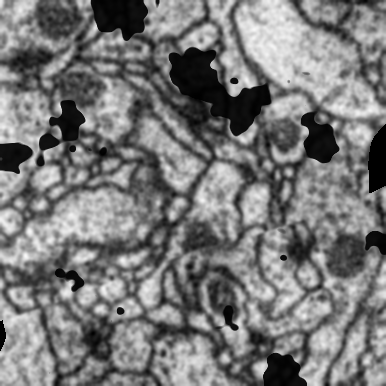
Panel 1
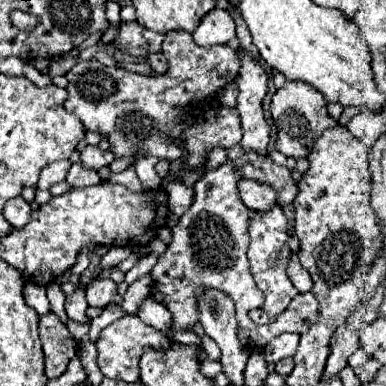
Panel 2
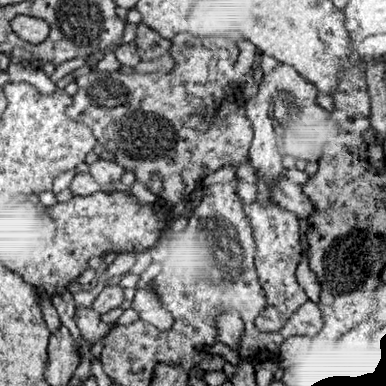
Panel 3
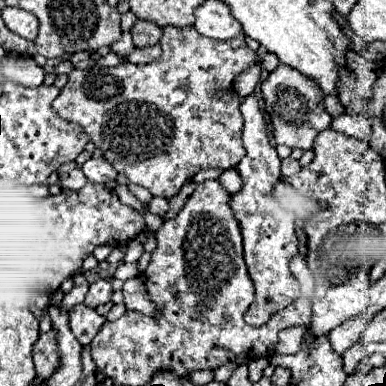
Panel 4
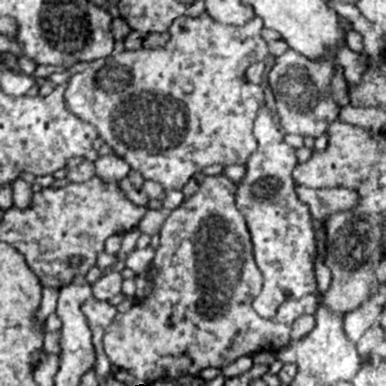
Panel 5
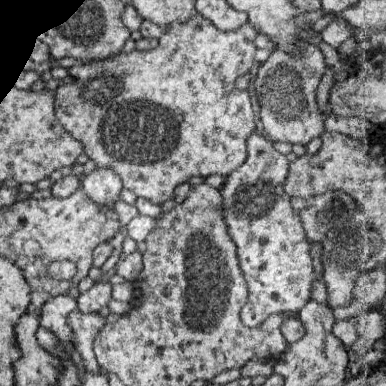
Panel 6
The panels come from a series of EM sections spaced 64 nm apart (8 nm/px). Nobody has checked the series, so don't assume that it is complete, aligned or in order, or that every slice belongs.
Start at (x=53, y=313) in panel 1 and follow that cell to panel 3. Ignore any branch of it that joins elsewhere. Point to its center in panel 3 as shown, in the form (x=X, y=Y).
(x=61, y=365)

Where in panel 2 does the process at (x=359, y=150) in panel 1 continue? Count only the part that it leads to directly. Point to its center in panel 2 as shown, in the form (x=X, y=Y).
(x=367, y=128)

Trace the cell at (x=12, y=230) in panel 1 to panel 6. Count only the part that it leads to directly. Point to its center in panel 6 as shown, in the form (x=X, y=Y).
(x=6, y=197)

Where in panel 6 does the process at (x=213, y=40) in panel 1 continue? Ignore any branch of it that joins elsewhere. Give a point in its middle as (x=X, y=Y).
(x=217, y=10)

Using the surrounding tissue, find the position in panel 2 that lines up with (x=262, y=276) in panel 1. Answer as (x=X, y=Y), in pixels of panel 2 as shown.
(x=252, y=280)

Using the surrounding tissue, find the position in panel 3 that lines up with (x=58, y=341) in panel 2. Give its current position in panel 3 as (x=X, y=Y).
(x=66, y=348)

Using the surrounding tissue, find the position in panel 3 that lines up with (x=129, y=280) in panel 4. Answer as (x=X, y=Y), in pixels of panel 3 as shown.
(x=137, y=287)

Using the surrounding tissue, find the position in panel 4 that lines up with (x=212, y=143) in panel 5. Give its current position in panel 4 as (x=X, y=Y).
(x=201, y=152)

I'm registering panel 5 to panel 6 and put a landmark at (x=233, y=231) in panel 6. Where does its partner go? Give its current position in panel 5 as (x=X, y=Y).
(x=244, y=222)

